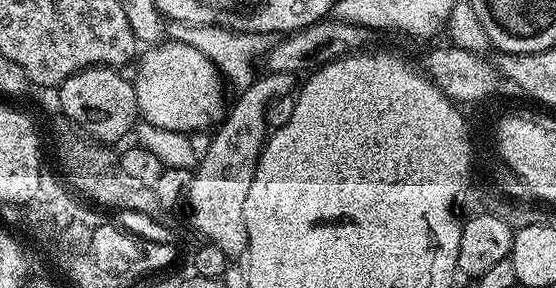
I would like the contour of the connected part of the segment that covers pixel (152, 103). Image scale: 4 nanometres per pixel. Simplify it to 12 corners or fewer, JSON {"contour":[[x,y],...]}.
{"contour":[[167,38],[134,65],[142,123],[196,134],[225,115],[225,81]]}

